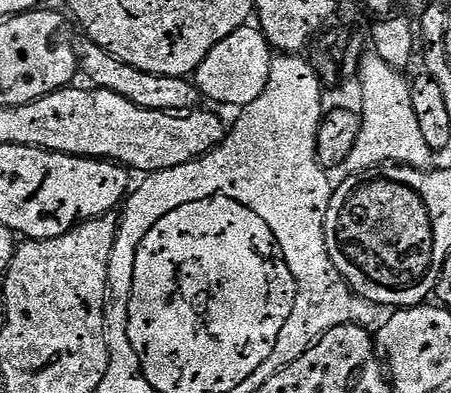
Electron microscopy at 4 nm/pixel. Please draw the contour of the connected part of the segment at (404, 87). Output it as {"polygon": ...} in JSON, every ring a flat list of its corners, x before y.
{"polygon":[[364,55,357,73,359,84,363,87,363,125,357,146,353,146,347,159,346,171,370,173,387,165,424,170,432,167,433,150,421,135,421,126,417,123,417,114,413,114,411,105,411,84,403,75,400,69,389,66,389,62,380,56]]}

